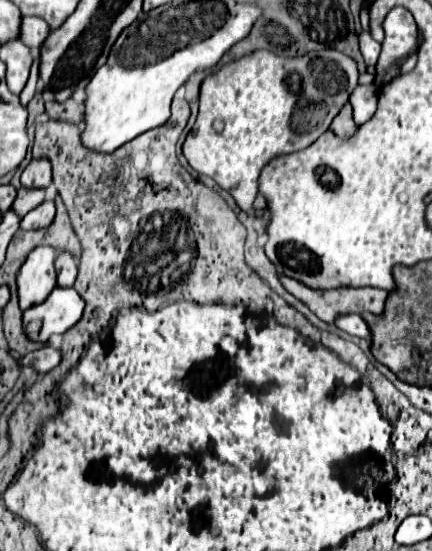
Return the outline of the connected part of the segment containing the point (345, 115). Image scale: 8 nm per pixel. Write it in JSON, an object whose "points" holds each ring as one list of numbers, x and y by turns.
{"points":[[350,103,344,105,344,109,340,109,340,113,334,117,330,129,332,129,334,133,338,133,338,135,344,135,344,137,346,137,348,133,354,133,354,131,356,131,356,123,354,123,354,119,352,119,352,107,350,107]]}

